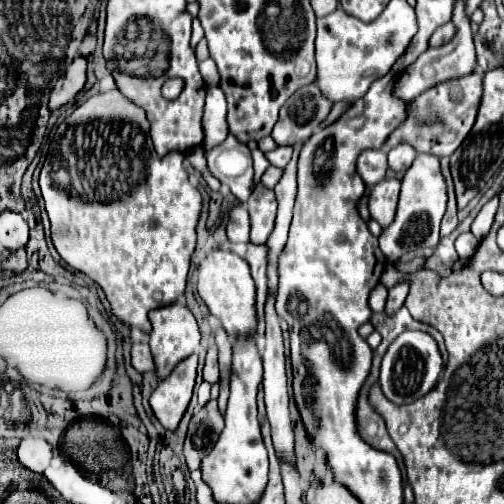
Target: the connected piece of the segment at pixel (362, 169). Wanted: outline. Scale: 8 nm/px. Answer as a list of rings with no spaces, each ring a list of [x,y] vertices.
[[[364,150],[358,156],[358,174],[362,176],[368,188],[374,188],[380,180],[384,180],[386,172],[388,172],[388,164],[384,150]]]

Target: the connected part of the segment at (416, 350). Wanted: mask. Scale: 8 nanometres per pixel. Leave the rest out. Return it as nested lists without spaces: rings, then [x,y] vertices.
[[[404,332],[388,348],[380,366],[380,386],[394,404],[412,404],[428,390],[432,390],[442,372],[442,356],[436,340],[428,332]]]

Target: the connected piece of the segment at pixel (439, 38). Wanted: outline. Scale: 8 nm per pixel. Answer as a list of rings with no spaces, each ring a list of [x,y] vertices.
[[[448,22],[448,24],[440,26],[440,28],[432,34],[432,38],[430,38],[430,46],[440,46],[440,44],[452,40],[454,34],[456,34],[456,26],[454,26],[452,22]]]

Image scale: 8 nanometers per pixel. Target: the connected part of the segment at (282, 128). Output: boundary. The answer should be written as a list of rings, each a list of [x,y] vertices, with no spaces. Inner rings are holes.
[[[316,82],[298,88],[282,106],[280,120],[272,130],[272,138],[278,146],[306,142],[312,132],[328,118],[330,110],[332,104],[328,104]]]

